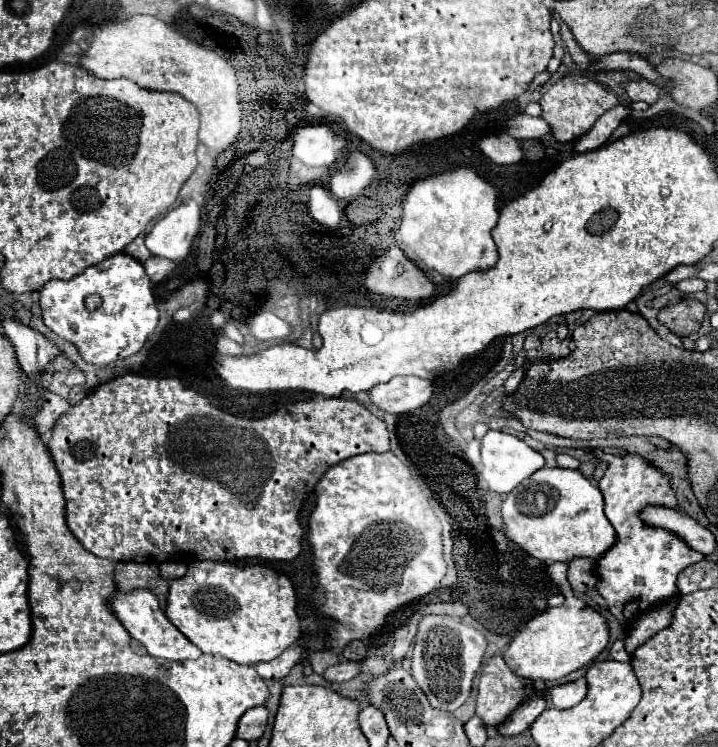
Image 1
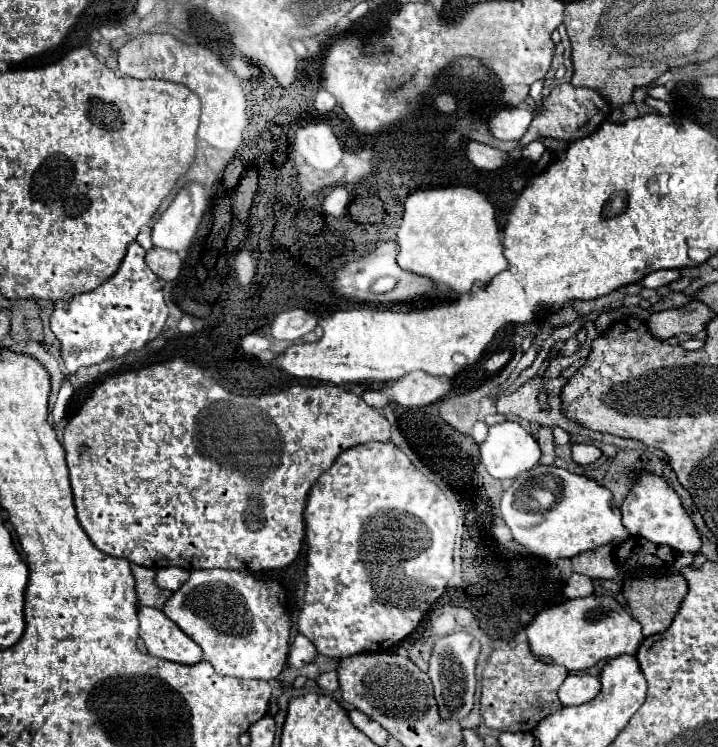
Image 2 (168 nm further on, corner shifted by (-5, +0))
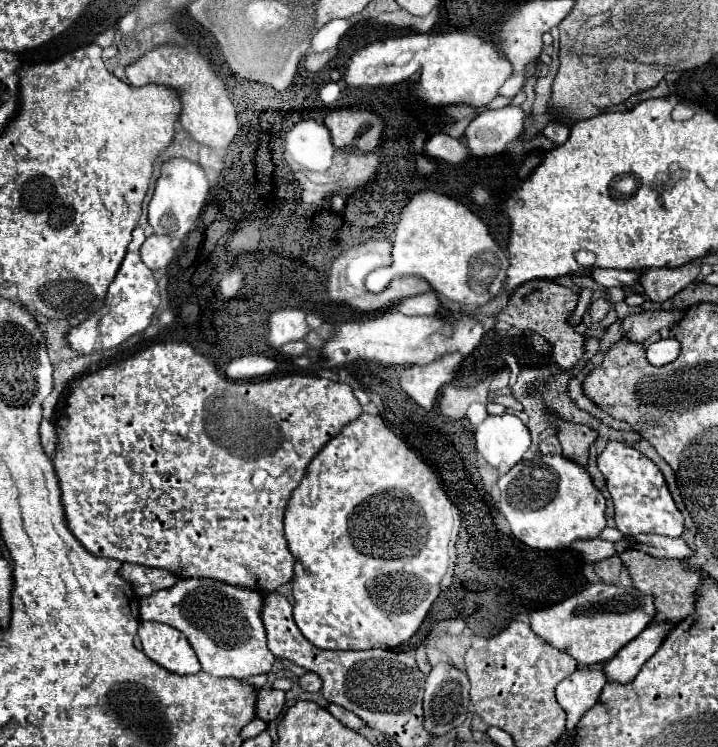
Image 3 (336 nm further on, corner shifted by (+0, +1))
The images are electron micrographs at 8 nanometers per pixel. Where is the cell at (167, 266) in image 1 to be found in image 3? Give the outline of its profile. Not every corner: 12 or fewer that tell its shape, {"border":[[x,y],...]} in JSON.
{"border":[[151,235],[141,259],[153,271],[163,271],[175,251],[169,237]]}

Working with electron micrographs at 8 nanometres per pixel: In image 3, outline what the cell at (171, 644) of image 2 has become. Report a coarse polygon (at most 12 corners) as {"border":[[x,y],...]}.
{"border":[[142,621],[145,655],[179,675],[201,669],[189,641],[171,625]]}

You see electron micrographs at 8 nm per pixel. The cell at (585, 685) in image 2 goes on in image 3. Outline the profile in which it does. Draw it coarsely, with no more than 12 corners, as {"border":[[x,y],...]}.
{"border":[[579,667],[555,695],[573,731],[597,703],[607,681],[601,671]]}

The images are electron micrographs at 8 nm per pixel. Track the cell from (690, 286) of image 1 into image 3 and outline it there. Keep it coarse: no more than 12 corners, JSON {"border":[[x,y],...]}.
{"border":[[699,263],[647,269],[641,285],[651,301],[667,301],[699,275]]}

